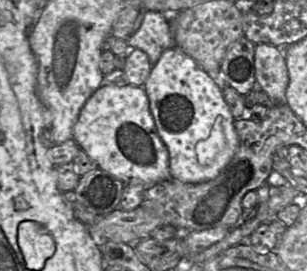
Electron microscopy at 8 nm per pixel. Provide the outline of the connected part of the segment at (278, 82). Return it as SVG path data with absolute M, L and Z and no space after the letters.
M257 44L254 54L256 87L266 92L276 104L285 104L289 74L282 48Z

